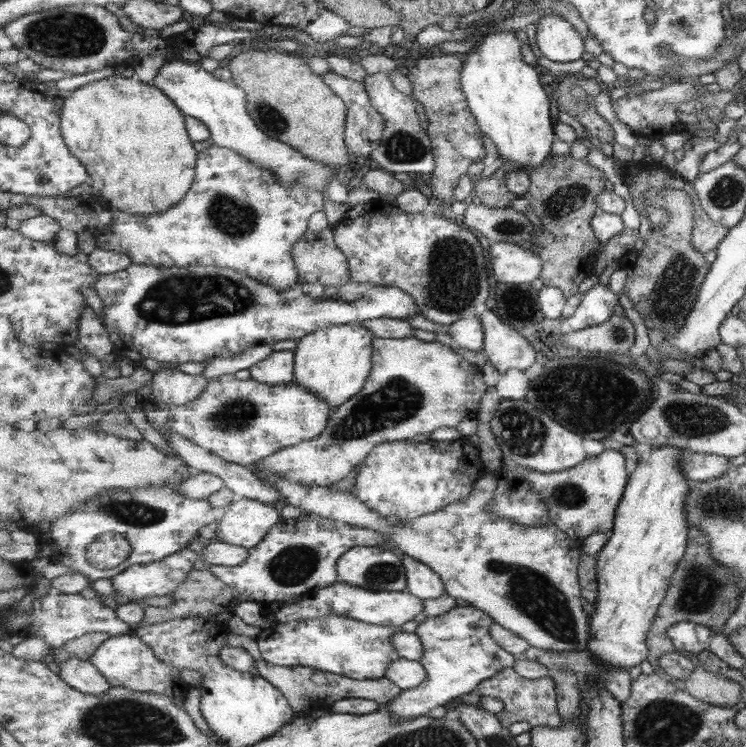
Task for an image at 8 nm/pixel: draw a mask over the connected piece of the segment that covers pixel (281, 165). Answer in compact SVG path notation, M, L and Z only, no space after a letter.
M178 58L175 62L167 60L157 73L153 85L160 87L165 94L168 94L183 114L205 123L211 131L212 143L236 150L249 161L275 171L283 185L299 182L309 189L325 192L330 181L340 180L340 176L342 177L342 173L333 170L331 164L315 162L313 158L301 154L293 146L273 139L261 130L247 109L247 92L235 82L217 78L217 75L208 72L199 63L184 62Z

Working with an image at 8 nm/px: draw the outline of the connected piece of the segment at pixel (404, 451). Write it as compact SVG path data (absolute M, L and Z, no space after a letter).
M395 441L377 445L373 452L360 464L356 481L349 490L357 498L361 498L373 510L377 510L383 518L393 521L412 521L427 514L435 514L445 506L467 498L473 492L473 486L481 475L487 474L487 468L481 460L481 450L473 443L459 441L410 442Z

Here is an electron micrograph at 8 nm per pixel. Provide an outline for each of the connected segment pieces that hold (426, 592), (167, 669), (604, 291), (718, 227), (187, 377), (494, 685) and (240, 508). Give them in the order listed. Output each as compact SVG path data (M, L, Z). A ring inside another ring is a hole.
M402 554L408 578L408 591L421 600L441 598L445 591L445 583L437 572L424 562L415 560L412 556Z
M135 634L110 636L95 651L90 661L103 673L112 686L162 694L172 698L181 706L184 706L187 692L192 687L181 678L181 674L179 674L181 668L165 664L163 660L157 658L157 652L153 650L153 647Z
M599 284L583 294L580 305L567 315L571 332L580 332L608 322L619 305L619 294Z
M701 204L697 206L697 216L693 222L695 222L695 228L693 228L691 243L703 253L718 250L721 241L730 231L723 224L711 219Z
M166 366L154 374L151 398L162 405L183 406L201 397L209 379L205 373L187 374L177 366Z
M505 668L493 678L482 681L478 686L481 695L498 698L505 703L505 710L499 712L497 717L501 723L509 728L515 722L528 721L531 727L553 726L559 728L563 726L563 716L558 707L557 687L553 678L545 677L537 680L523 678L514 668Z
M240 498L237 502L230 504L224 511L225 513L221 517L221 522L219 522L217 528L218 541L244 546L248 549L261 545L261 542L266 540L269 530L282 520L277 508L274 508L271 504L253 500L253 498Z

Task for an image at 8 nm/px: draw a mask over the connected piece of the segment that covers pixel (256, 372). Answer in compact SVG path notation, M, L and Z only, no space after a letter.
M273 351L264 361L250 368L251 376L270 385L293 383L296 378L295 362L293 351Z

